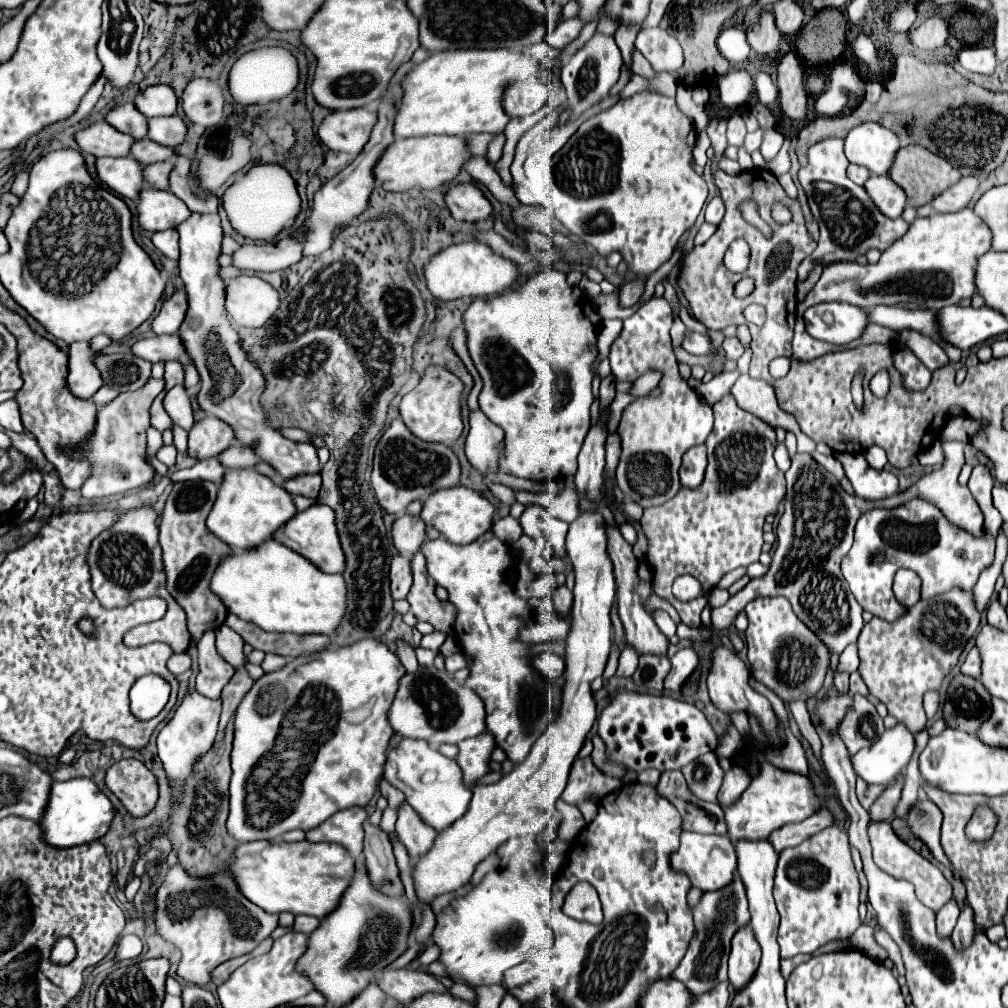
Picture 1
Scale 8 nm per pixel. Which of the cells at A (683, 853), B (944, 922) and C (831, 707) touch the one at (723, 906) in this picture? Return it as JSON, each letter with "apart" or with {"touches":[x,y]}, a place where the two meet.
{"A":{"touches":[722,887]},"B":"apart","C":"apart"}

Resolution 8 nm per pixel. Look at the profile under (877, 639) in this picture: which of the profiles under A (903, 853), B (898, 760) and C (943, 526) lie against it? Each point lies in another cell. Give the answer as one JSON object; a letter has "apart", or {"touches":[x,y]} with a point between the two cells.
{"A":"apart","B":{"touches":[907,726]},"C":{"touches":[947,591]}}

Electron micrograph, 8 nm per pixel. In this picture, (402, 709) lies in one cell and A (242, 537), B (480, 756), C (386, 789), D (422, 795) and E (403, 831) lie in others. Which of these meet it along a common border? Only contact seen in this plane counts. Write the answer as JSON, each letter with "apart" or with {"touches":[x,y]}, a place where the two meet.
{"A":"apart","B":{"touches":[471,737]},"C":"apart","D":{"touches":[420,739]},"E":"apart"}

